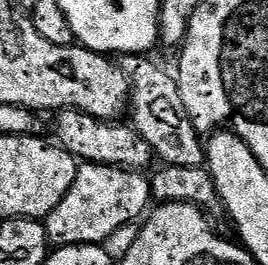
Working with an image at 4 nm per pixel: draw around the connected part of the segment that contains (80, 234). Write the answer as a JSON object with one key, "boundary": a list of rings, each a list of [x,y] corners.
{"boundary":[[[81,162],[76,169],[74,185],[70,185],[66,197],[62,197],[62,201],[46,217],[48,242],[56,247],[103,244],[104,239],[110,237],[110,233],[121,229],[127,223],[139,220],[149,210],[148,203],[150,204],[151,199],[152,184],[147,174],[130,171],[126,167],[107,167],[101,163]]]}

